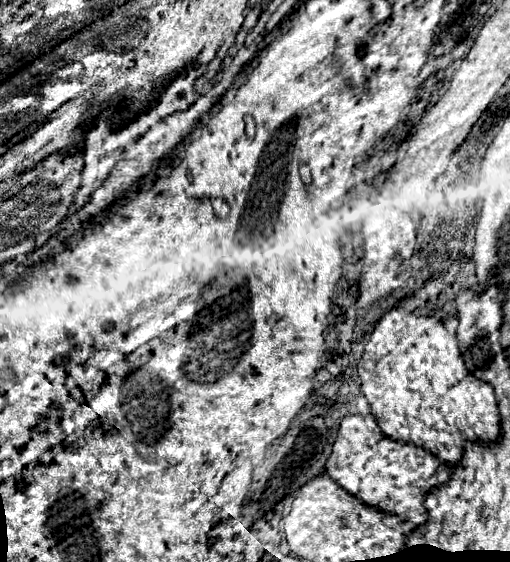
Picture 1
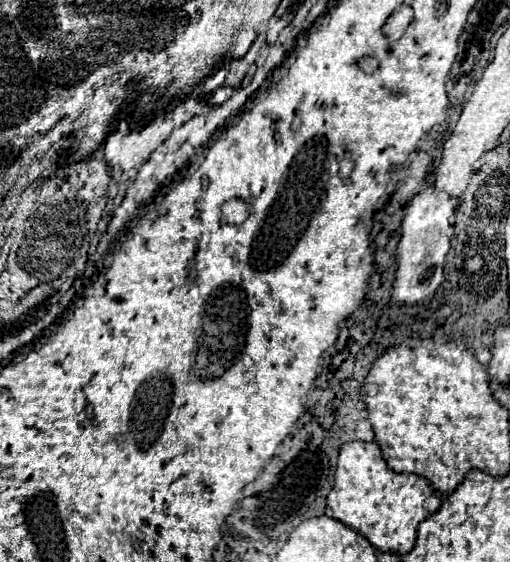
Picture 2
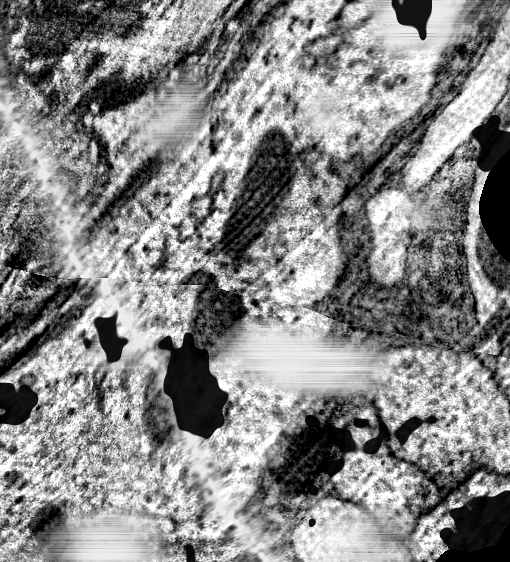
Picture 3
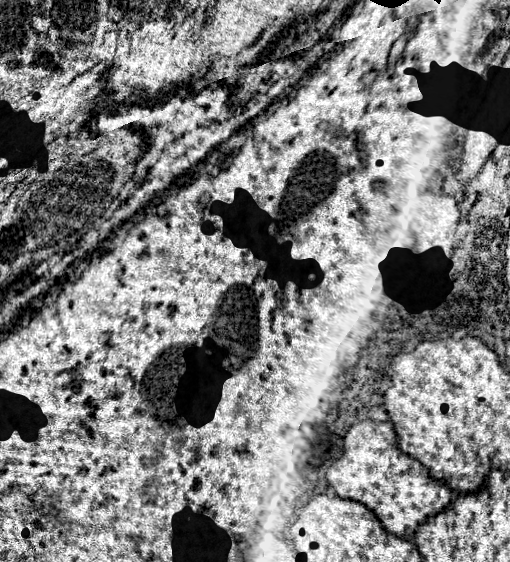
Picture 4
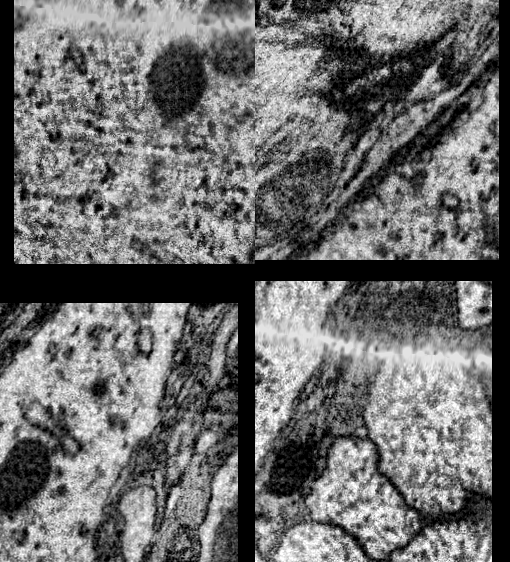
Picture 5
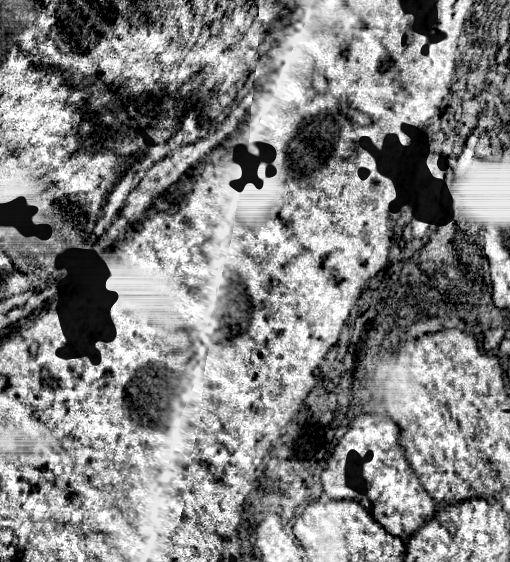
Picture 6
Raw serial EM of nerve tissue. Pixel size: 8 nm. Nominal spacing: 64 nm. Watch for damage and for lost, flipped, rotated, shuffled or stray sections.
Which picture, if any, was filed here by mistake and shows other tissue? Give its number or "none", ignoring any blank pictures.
none

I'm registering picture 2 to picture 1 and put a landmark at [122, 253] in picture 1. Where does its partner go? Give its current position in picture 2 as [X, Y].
[144, 266]

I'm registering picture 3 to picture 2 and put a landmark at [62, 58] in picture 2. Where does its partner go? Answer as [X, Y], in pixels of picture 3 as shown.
[41, 37]

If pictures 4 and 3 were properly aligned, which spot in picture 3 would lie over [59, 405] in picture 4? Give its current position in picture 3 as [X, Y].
[79, 410]

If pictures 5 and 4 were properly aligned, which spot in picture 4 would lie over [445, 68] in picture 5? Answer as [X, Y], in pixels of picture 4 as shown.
[225, 100]

